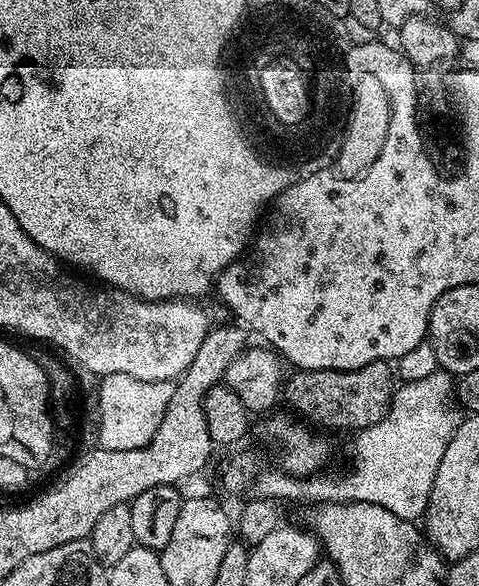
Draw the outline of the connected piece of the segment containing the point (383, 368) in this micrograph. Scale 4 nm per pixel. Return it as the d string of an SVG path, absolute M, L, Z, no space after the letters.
M375 361L357 370L296 369L284 381L282 399L308 423L326 430L367 430L387 415L395 391L395 376L388 362Z

